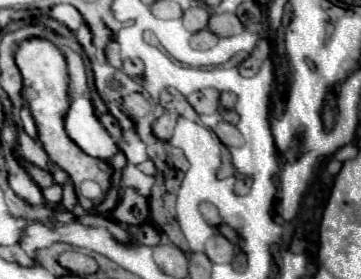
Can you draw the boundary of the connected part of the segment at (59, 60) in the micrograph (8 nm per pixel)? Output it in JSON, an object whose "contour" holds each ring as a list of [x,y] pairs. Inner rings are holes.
{"contour":[[[26,39],[16,51],[16,65],[22,75],[22,99],[30,107],[30,113],[38,127],[38,139],[52,163],[56,163],[70,175],[76,191],[86,179],[96,181],[98,185],[110,185],[110,171],[104,169],[102,161],[80,153],[80,147],[64,131],[64,113],[68,111],[68,73],[66,61],[56,45],[46,39]]]}

